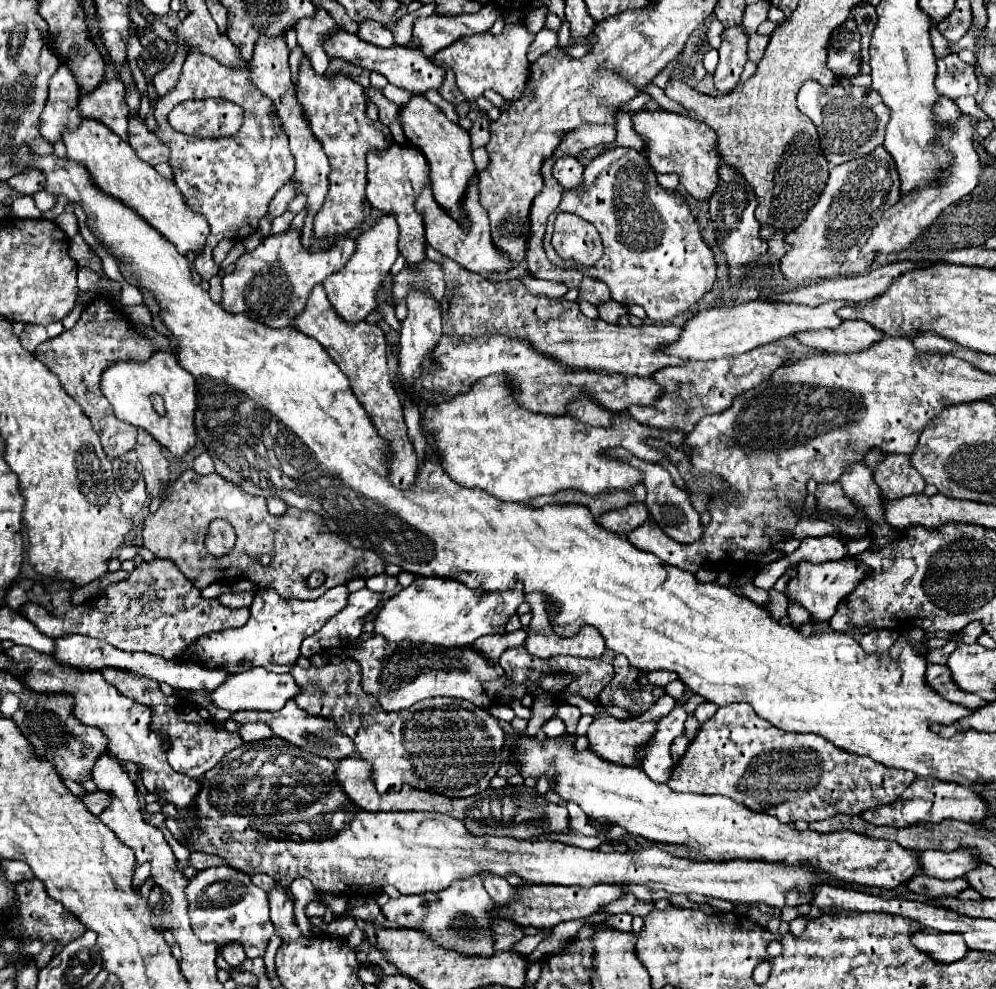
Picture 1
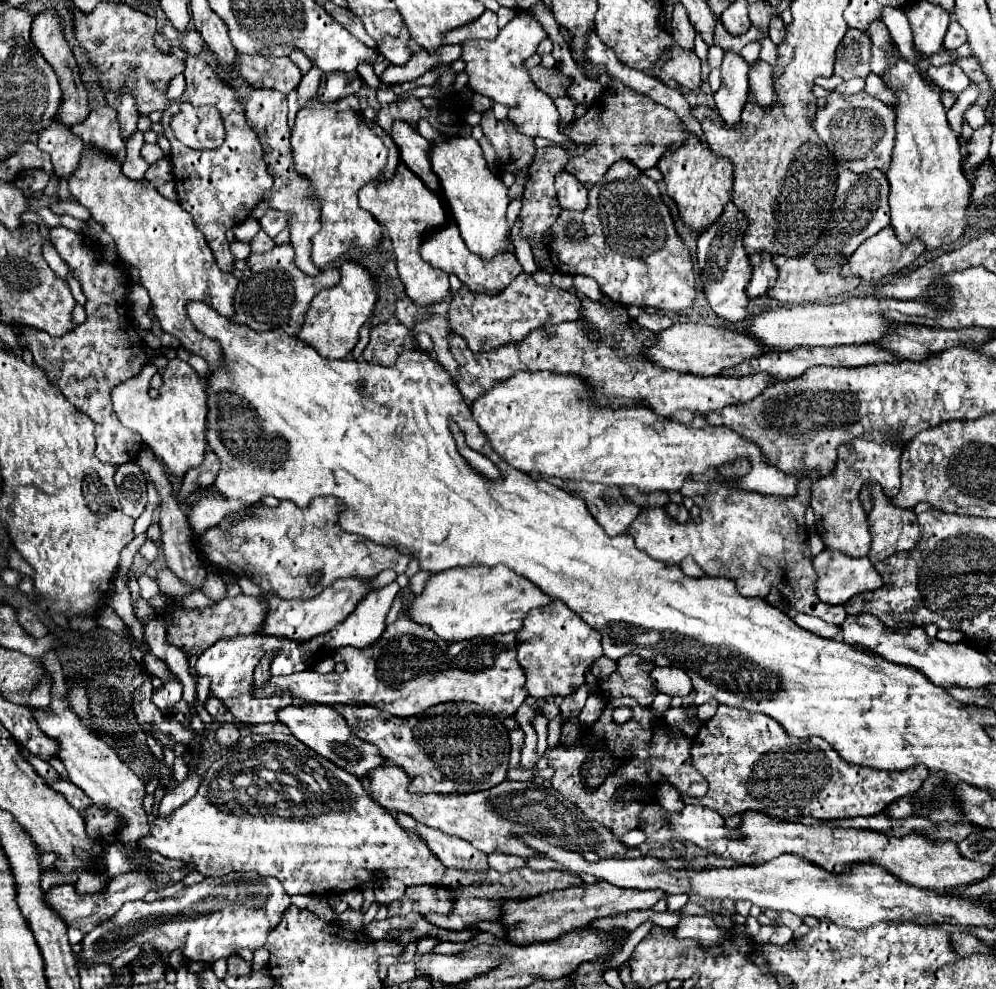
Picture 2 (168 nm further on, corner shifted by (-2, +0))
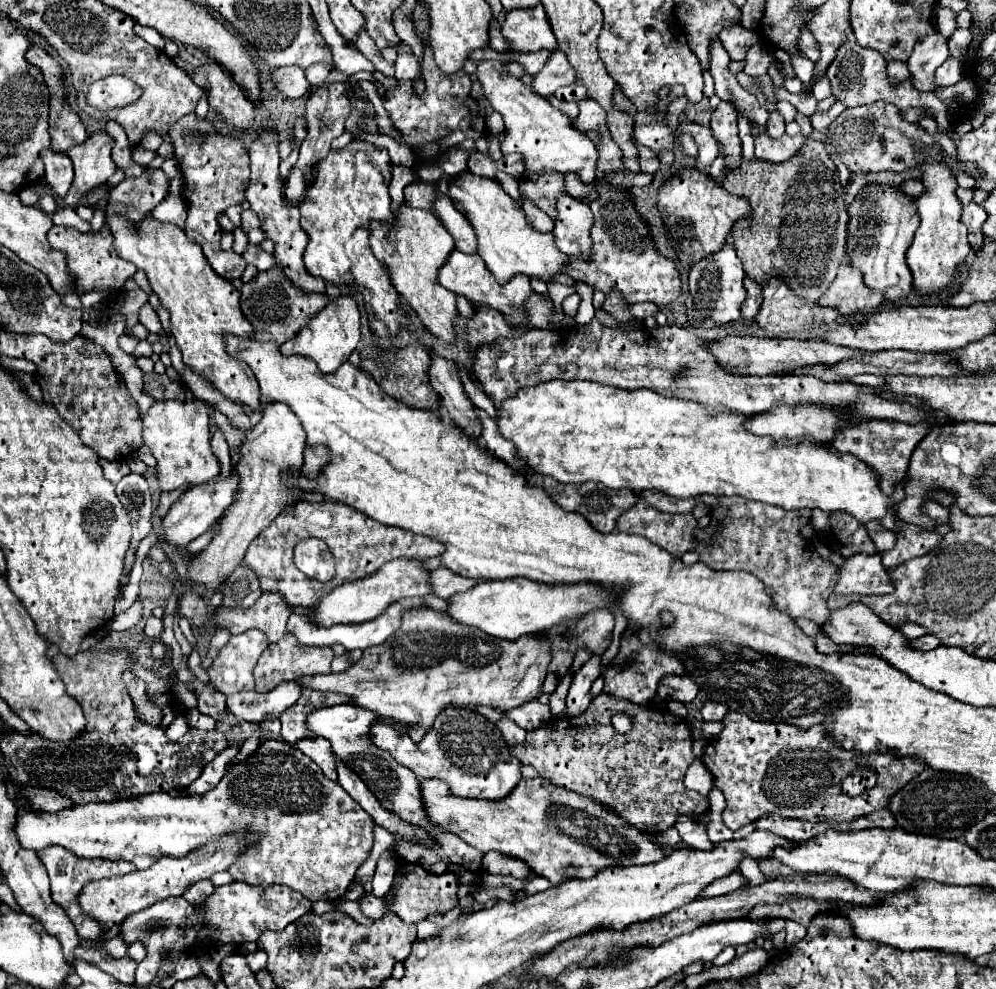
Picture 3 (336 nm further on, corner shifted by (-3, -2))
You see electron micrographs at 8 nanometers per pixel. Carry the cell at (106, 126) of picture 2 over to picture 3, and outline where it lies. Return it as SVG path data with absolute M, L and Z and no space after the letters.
M96 132L84 144L68 150L68 158L74 164L74 182L68 196L64 198L66 206L76 208L88 192L102 186L116 172L110 158L112 144L114 142L110 142L106 132Z

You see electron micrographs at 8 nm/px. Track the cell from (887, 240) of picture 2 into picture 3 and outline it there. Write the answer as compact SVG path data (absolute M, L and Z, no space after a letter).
M844 262L838 268L836 280L830 284L830 290L818 300L818 304L822 308L836 308L840 316L874 314L882 306L882 294L870 294L870 290L862 286L862 274Z

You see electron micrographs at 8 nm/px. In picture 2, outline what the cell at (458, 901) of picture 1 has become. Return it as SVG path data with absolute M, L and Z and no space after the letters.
M409 886L401 904L395 904L395 910L405 912L419 912L419 914L429 914L429 912L437 912L437 914L449 914L455 906L455 896L451 888L429 888L429 886Z

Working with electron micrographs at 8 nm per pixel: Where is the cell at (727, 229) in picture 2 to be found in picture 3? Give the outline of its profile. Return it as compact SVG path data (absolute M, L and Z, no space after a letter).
M726 244L718 254L712 258L706 258L698 264L692 266L688 274L688 296L686 296L686 322L688 324L700 324L704 328L720 326L720 324L730 324L740 320L740 306L746 298L744 290L744 270L734 254L732 244Z

